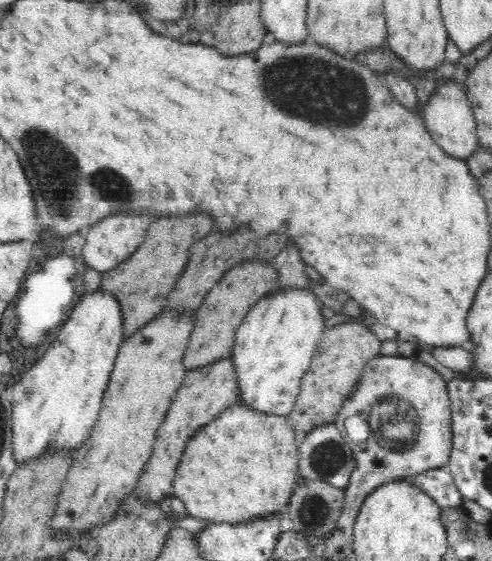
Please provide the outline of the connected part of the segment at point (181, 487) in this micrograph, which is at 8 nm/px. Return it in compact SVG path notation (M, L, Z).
M241 403L225 409L209 425L200 427L185 447L176 465L172 496L183 501L187 513L208 525L233 525L285 512L293 488L303 481L299 474L295 432L289 416L263 414Z

